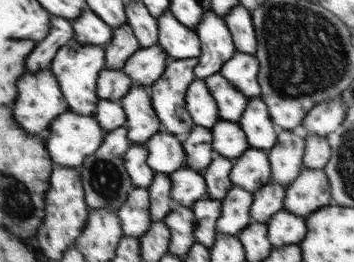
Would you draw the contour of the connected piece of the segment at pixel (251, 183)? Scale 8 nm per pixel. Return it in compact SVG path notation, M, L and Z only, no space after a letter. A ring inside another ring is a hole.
M251 147L235 159L231 179L234 184L254 194L272 181L272 173L268 151Z

